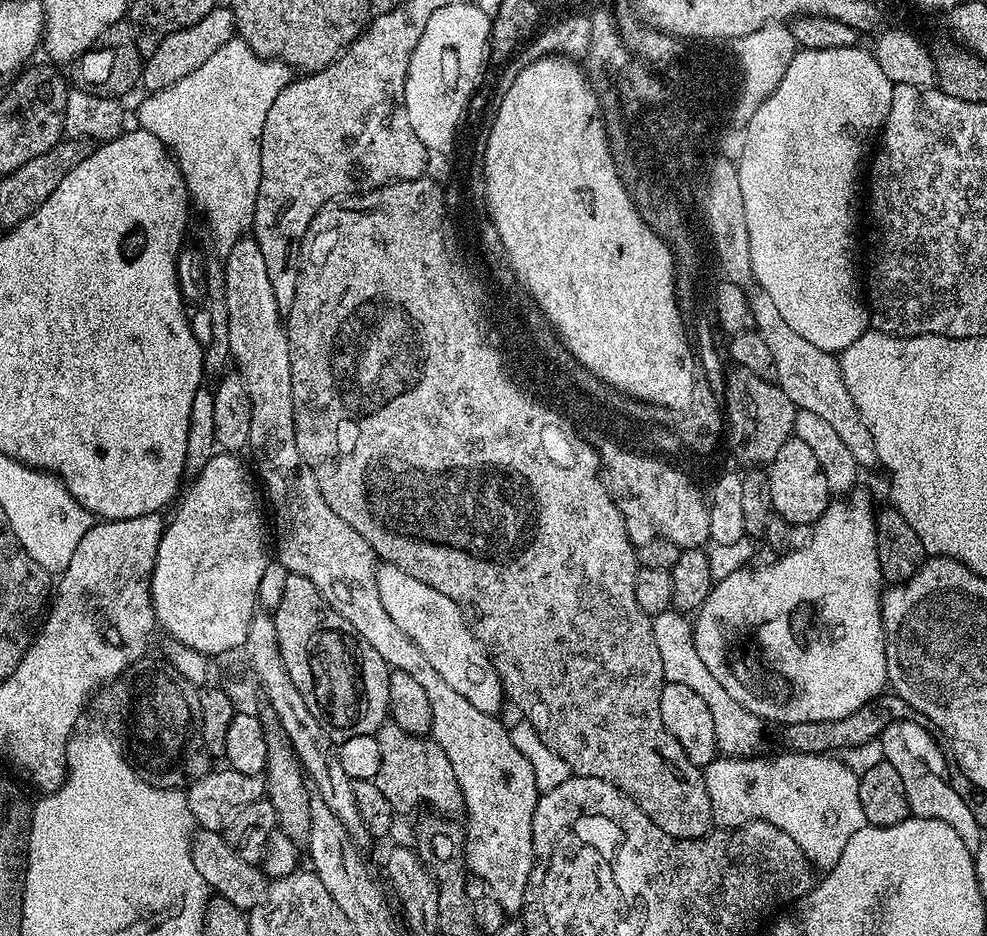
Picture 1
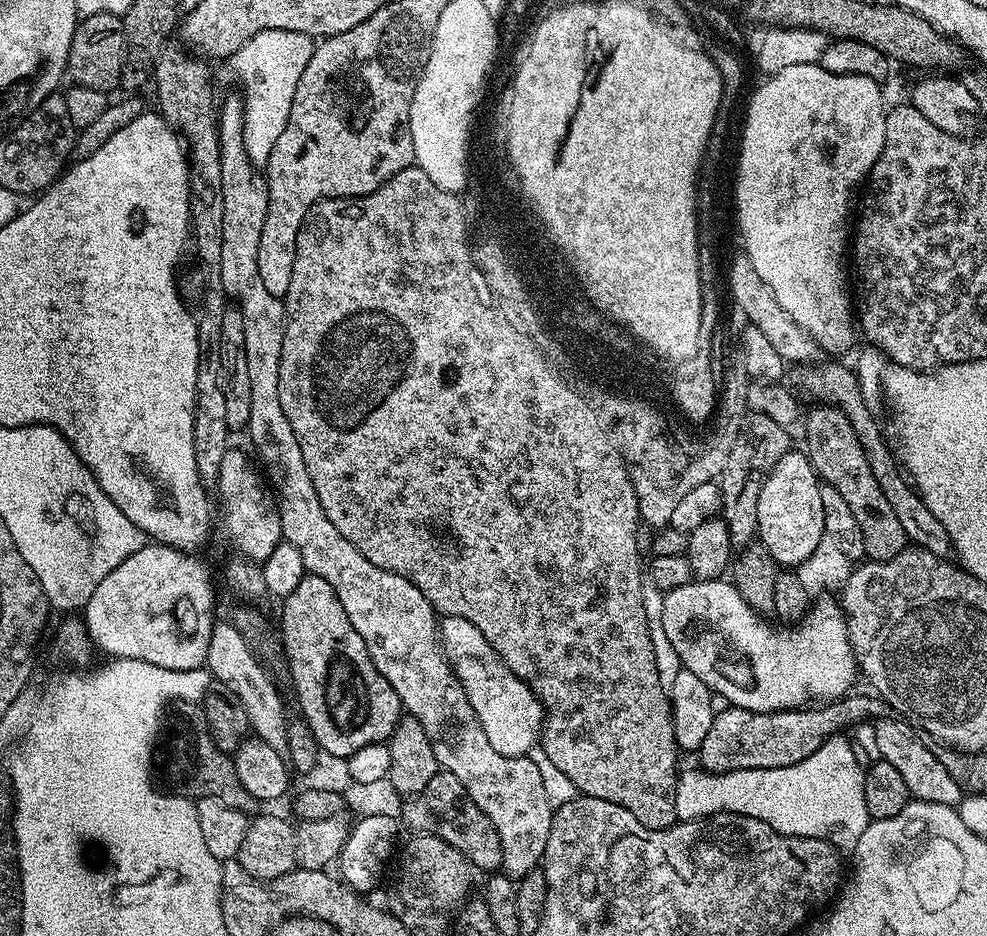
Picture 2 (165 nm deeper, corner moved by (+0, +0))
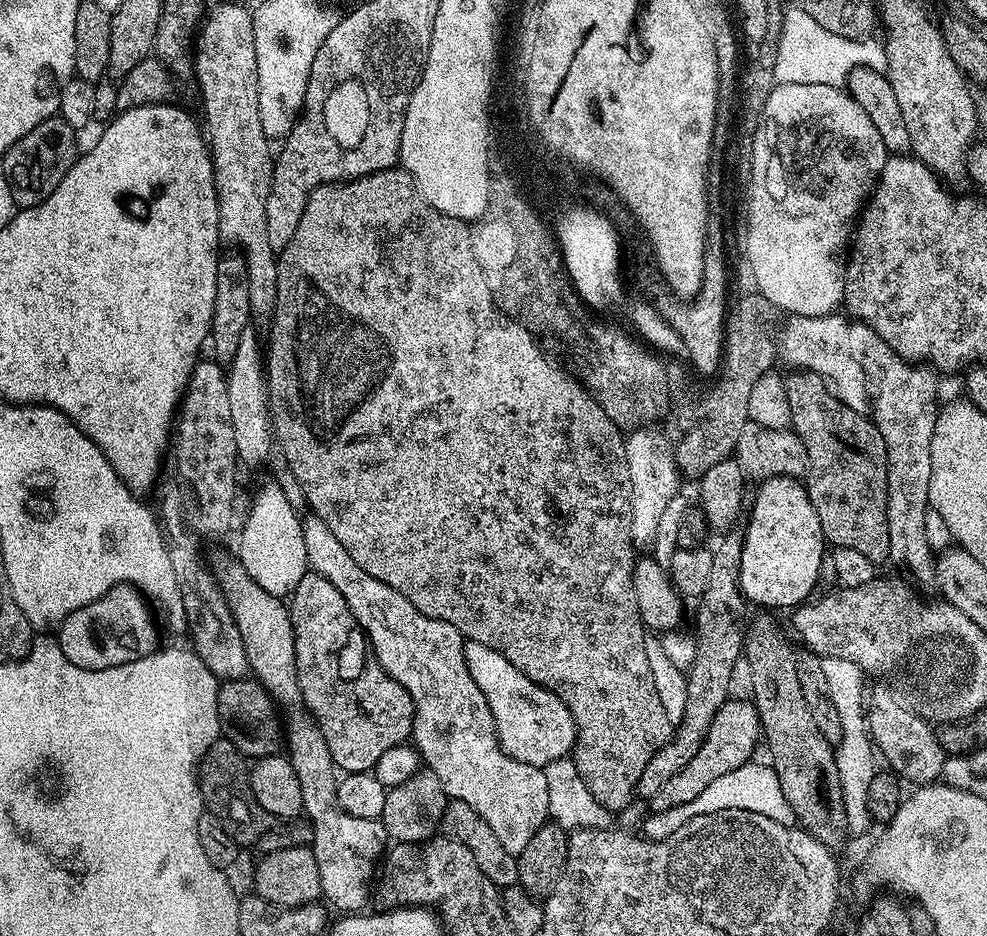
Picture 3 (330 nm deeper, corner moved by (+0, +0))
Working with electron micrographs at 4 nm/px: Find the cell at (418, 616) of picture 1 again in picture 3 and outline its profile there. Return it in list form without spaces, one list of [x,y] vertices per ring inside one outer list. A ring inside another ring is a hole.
[[[465,640],[464,657],[470,678],[478,682],[478,690],[490,706],[494,718],[496,737],[500,748],[518,762],[526,762],[535,768],[555,760],[563,760],[576,747],[576,723],[566,706],[550,690],[530,682],[526,674],[514,670],[510,662],[498,650],[482,646],[482,642]]]

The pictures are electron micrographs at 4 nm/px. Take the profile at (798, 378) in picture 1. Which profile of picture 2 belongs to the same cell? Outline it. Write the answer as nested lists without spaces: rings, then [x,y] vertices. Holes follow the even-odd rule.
[[[828,364],[824,368],[824,372],[806,373],[804,388],[813,396],[813,401],[832,404],[835,408],[841,408],[848,415],[866,450],[868,461],[874,470],[874,478],[878,478],[878,486],[882,486],[882,494],[886,494],[886,502],[890,502],[890,507],[894,509],[894,515],[898,517],[902,530],[906,530],[909,541],[915,547],[926,549],[930,554],[941,558],[947,557],[952,552],[950,534],[946,534],[946,526],[942,526],[942,522],[938,522],[938,518],[934,518],[934,514],[930,514],[930,506],[926,506],[926,502],[920,497],[919,492],[906,479],[905,473],[898,467],[893,453],[892,456],[888,453],[888,448],[884,445],[884,438],[880,434],[880,426],[872,417],[873,409],[864,403],[855,371],[851,367],[843,368],[840,364]]]

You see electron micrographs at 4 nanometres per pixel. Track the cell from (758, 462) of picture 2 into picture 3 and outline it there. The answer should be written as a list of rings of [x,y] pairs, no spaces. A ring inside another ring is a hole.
[[[728,534],[723,540],[724,545],[720,549],[717,547],[712,553],[714,567],[710,570],[710,582],[698,598],[700,613],[696,616],[696,657],[686,672],[686,698],[674,728],[674,735],[666,742],[666,746],[656,751],[650,762],[646,762],[646,770],[642,770],[642,778],[638,778],[636,783],[636,796],[644,799],[644,802],[651,801],[652,796],[658,794],[658,790],[662,790],[662,786],[666,786],[666,782],[670,782],[670,778],[674,778],[674,774],[678,774],[678,770],[682,770],[682,766],[686,766],[686,762],[694,758],[694,754],[698,754],[698,746],[704,741],[710,722],[714,722],[714,714],[730,699],[731,692],[728,691],[732,688],[732,671],[736,668],[736,659],[740,660],[742,656],[742,633],[740,634],[740,628],[736,623],[740,620],[740,611],[746,608],[744,595],[740,592],[740,559],[744,537],[740,534]]]

